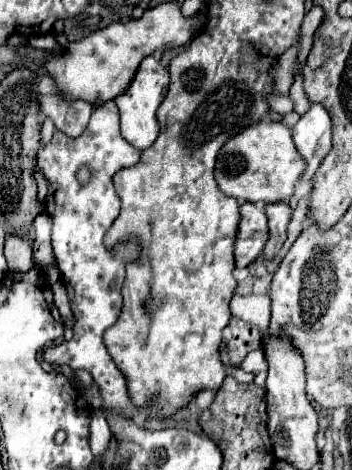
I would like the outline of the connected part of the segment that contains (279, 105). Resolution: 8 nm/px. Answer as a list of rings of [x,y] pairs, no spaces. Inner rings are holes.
[[[272,95],[272,101],[268,105],[272,105],[272,111],[276,111],[276,113],[288,113],[288,111],[292,111],[292,101],[286,99],[286,97]]]

